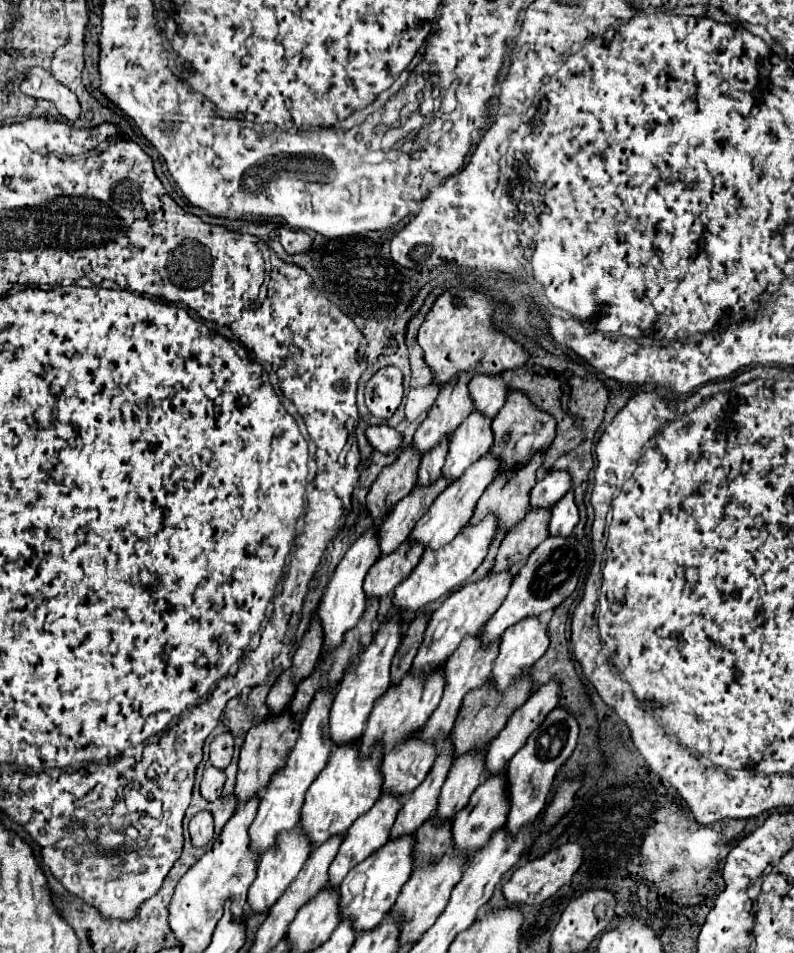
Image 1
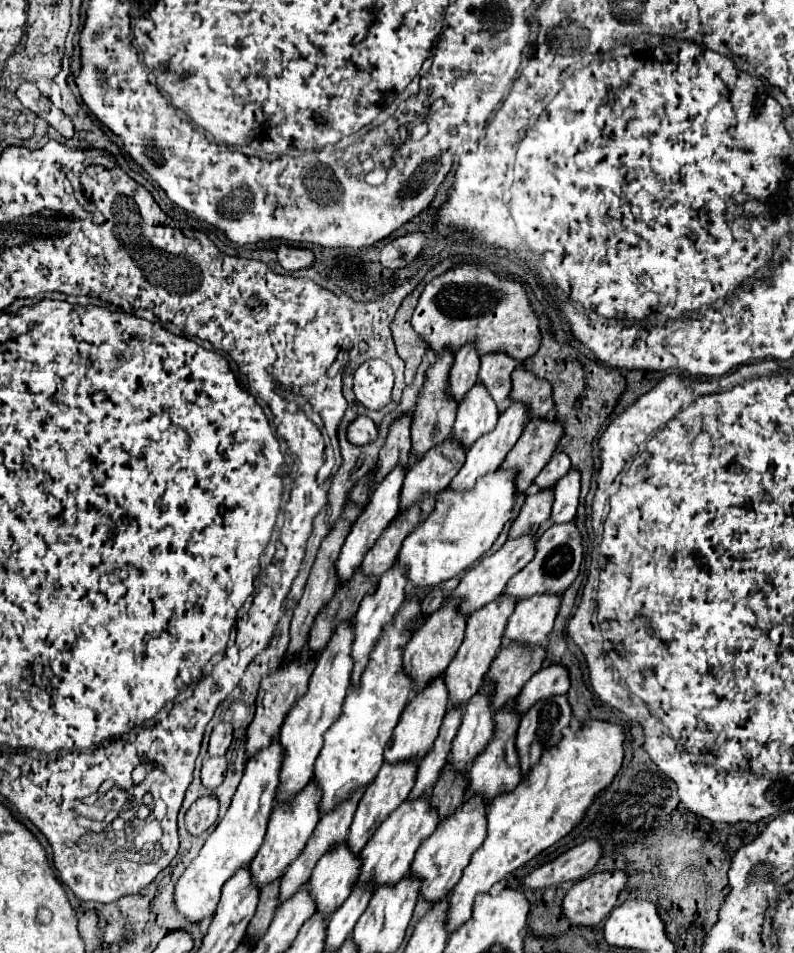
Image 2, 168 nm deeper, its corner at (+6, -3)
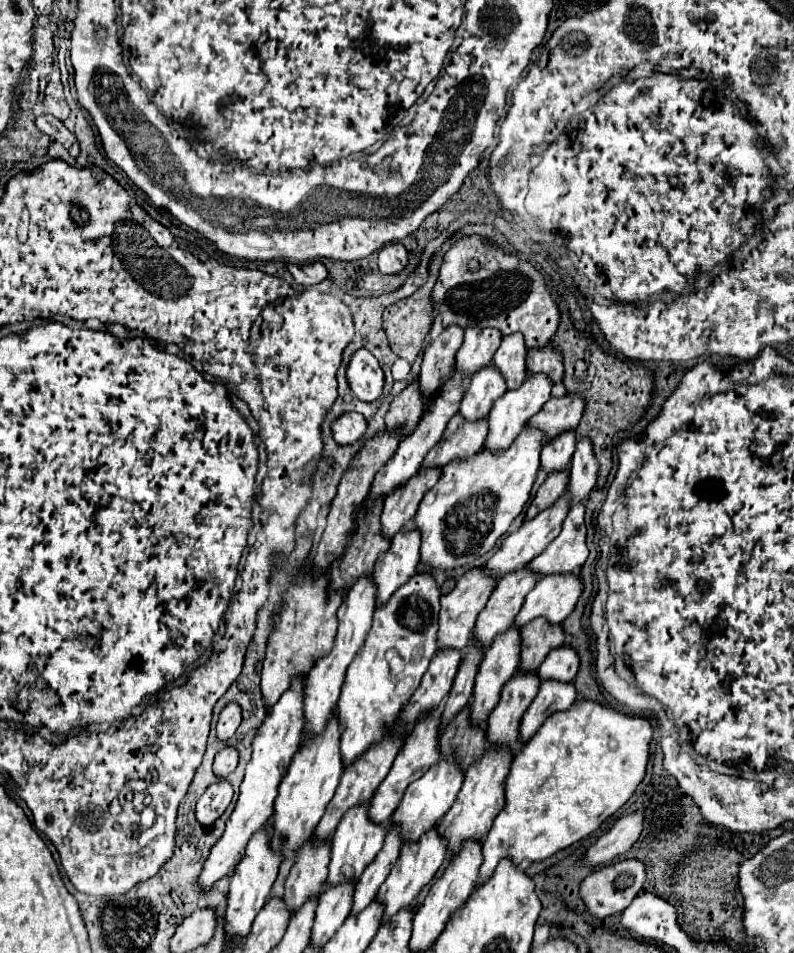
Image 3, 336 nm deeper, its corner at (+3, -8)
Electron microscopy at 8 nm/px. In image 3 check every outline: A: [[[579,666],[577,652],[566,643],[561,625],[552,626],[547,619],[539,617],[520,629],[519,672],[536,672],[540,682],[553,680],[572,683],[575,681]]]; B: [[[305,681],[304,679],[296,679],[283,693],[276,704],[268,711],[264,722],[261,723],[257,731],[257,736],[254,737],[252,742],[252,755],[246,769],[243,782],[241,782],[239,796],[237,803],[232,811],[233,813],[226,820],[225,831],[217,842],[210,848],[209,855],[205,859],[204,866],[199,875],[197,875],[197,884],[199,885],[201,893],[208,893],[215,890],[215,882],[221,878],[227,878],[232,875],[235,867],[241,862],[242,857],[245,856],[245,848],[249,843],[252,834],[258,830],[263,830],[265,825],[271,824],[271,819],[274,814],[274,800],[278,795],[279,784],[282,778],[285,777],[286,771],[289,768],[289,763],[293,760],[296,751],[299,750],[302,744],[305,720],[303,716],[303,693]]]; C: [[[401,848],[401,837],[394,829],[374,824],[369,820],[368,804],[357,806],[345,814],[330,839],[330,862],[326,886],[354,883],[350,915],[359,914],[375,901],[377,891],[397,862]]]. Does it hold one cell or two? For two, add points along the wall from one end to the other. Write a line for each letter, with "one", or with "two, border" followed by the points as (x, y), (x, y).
A: two, border (565, 643), (554, 648), (542, 660), (536, 671)
B: one
C: two, border (387, 828), (380, 850), (358, 879), (353, 882)

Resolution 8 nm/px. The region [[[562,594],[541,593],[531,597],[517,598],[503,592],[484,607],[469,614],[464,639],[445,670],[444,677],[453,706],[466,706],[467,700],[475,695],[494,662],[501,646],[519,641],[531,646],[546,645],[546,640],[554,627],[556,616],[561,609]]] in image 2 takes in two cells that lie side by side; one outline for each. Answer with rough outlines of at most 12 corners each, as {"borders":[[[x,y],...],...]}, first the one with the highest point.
{"borders":[[[503,592],[469,614],[445,670],[453,706],[466,706],[503,646],[517,598]],[[562,594],[515,603],[503,644],[546,645]]]}

